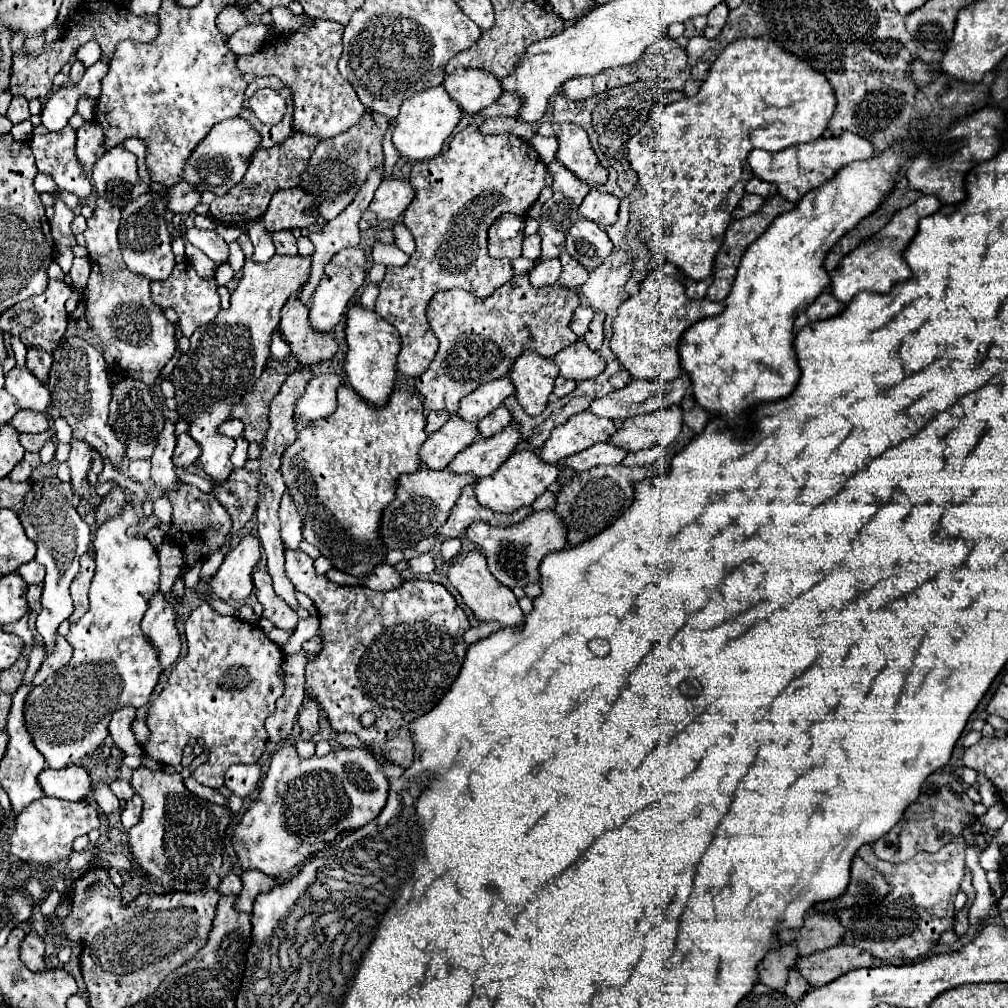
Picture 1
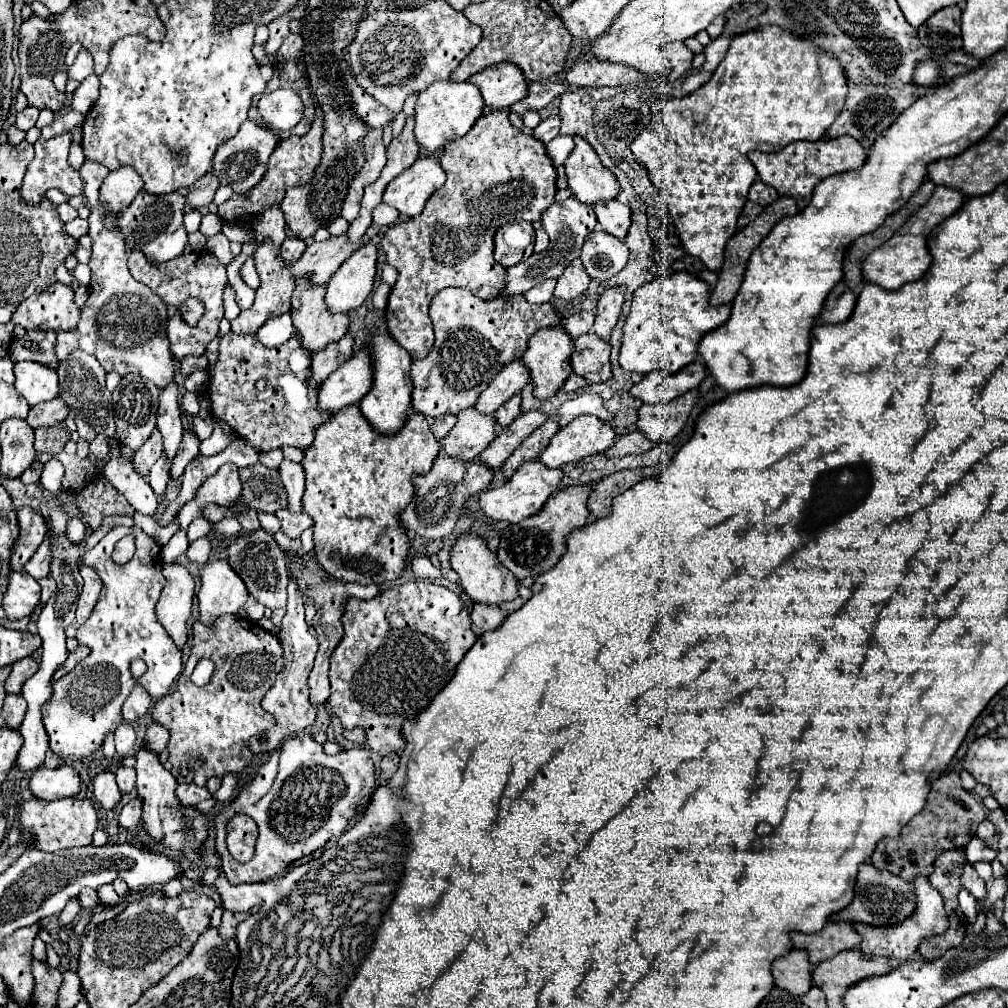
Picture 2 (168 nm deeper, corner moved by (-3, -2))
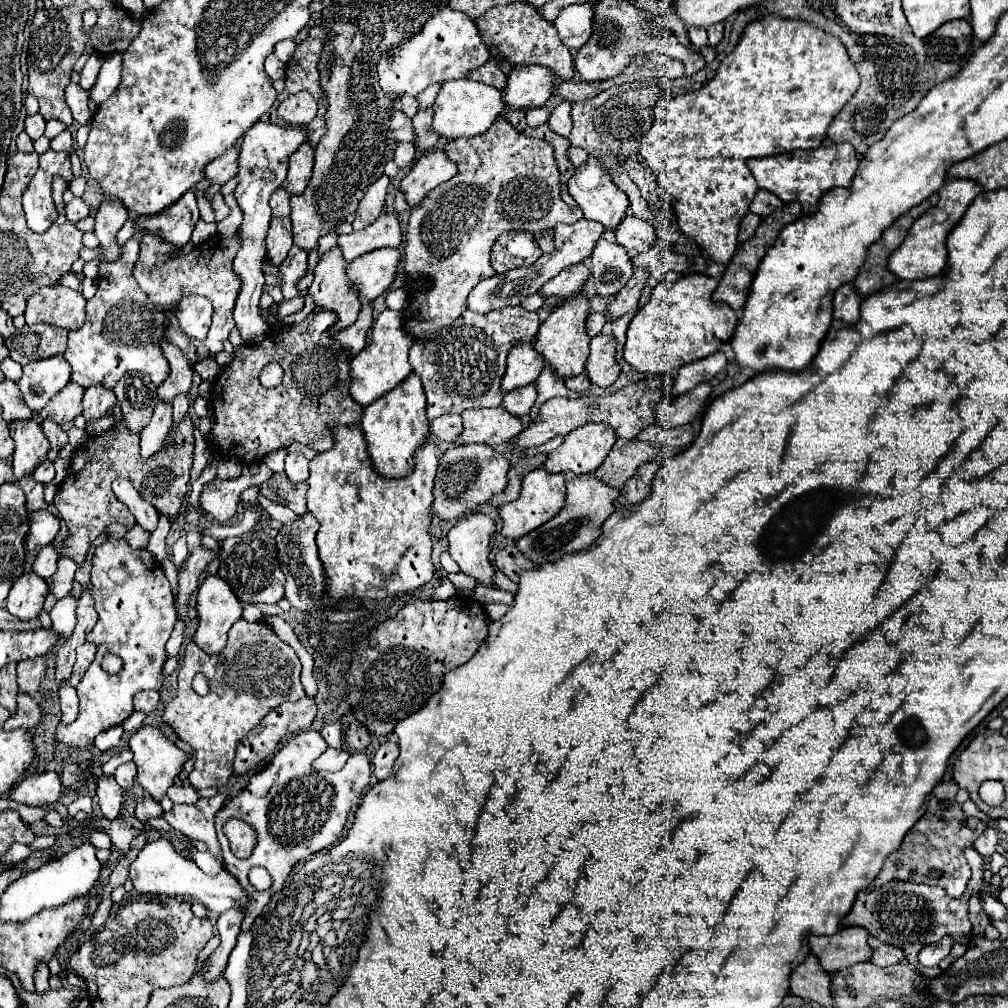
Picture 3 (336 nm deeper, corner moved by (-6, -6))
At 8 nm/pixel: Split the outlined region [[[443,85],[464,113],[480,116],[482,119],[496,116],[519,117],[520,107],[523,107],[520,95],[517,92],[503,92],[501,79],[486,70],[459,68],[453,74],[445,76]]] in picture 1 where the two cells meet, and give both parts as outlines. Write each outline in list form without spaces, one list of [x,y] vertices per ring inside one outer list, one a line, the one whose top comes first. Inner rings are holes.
[[[459,68],[444,78],[444,89],[464,113],[478,116],[502,97],[501,79],[486,70]]]
[[[503,92],[502,97],[485,110],[481,110],[478,116],[482,119],[496,116],[519,117],[520,107],[523,107],[523,99],[520,99],[517,92]]]

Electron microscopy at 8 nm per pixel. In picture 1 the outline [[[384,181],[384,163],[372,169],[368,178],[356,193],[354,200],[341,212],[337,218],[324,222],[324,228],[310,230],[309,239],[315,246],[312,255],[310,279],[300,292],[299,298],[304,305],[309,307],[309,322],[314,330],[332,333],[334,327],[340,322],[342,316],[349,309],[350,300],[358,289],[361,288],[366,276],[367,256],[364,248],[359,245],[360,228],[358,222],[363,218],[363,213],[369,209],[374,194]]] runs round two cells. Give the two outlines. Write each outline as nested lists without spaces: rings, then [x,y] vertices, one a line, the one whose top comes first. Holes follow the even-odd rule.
[[[384,163],[376,168],[372,169],[368,174],[368,178],[364,184],[362,184],[360,190],[356,193],[354,200],[349,204],[349,206],[341,212],[337,218],[333,220],[324,222],[324,228],[320,232],[315,232],[318,229],[310,230],[309,239],[312,241],[313,246],[315,246],[314,253],[312,255],[312,264],[311,264],[311,274],[310,279],[300,292],[299,298],[304,305],[309,306],[313,292],[315,292],[320,283],[320,279],[323,278],[324,269],[332,261],[332,257],[335,257],[336,254],[339,254],[344,249],[351,247],[356,247],[360,242],[360,228],[358,227],[358,222],[363,218],[363,213],[366,209],[369,209],[370,202],[374,198],[374,194],[380,186],[380,183],[384,181]]]
[[[360,245],[344,249],[335,257],[324,269],[323,278],[320,279],[318,287],[311,297],[309,307],[309,322],[314,327],[314,330],[319,332],[332,333],[334,327],[340,322],[342,316],[349,309],[350,300],[358,289],[361,288],[364,277],[366,276],[367,256],[364,248]]]

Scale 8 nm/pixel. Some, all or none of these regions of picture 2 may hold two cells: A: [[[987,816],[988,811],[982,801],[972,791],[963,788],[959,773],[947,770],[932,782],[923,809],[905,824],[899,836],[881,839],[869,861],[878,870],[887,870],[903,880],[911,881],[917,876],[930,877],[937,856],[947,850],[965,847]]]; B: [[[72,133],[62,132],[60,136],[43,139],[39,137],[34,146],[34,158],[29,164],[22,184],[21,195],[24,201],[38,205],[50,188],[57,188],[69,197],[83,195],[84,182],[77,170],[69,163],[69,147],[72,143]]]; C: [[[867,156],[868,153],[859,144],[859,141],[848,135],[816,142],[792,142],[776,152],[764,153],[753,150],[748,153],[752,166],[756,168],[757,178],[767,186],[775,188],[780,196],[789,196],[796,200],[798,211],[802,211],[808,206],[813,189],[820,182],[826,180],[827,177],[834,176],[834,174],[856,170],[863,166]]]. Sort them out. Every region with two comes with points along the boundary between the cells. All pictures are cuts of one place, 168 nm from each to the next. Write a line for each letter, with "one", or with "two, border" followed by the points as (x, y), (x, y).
A: one
B: one
C: one

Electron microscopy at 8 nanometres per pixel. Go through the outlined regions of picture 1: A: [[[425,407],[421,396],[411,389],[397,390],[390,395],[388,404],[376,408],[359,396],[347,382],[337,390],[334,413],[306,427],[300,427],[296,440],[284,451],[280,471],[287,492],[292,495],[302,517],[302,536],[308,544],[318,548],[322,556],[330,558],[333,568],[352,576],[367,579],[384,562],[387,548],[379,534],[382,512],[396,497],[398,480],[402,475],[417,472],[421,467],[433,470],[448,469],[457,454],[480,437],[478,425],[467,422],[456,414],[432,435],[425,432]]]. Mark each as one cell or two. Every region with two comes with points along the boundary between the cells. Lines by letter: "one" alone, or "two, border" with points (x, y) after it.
A: two, border (428, 435), (418, 451), (421, 466)

